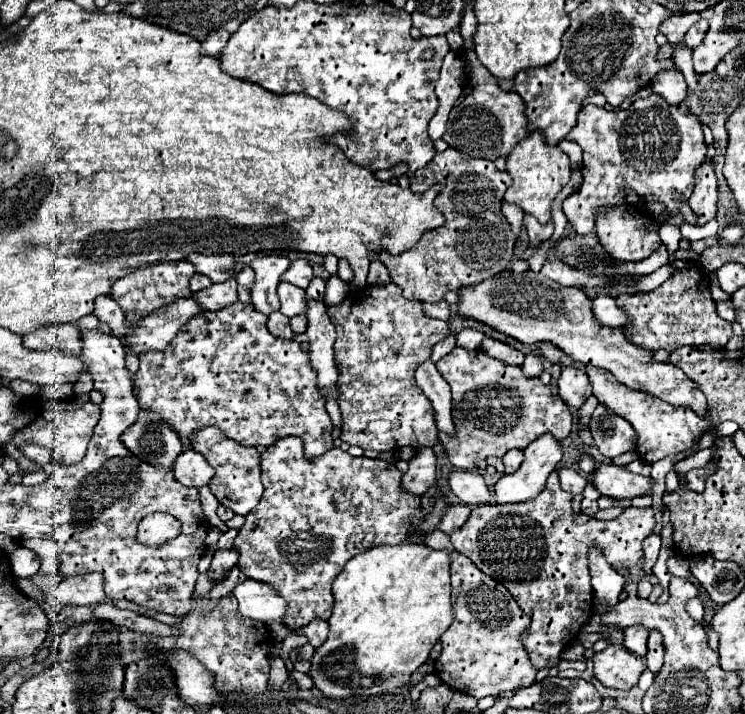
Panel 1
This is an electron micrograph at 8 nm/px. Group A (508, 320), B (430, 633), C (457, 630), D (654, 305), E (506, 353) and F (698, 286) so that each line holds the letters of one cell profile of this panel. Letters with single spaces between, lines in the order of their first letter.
A
B
C
D F
E

